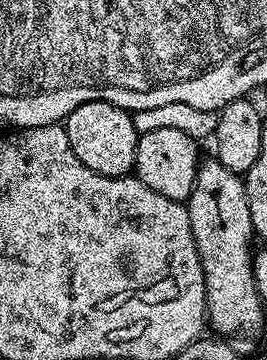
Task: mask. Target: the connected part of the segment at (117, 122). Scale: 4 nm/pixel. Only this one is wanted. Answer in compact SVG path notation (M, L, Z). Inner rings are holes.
M86 101L68 115L65 128L73 155L77 155L89 171L97 171L97 175L106 177L125 177L134 170L141 134L135 129L134 119L128 110L108 101Z

